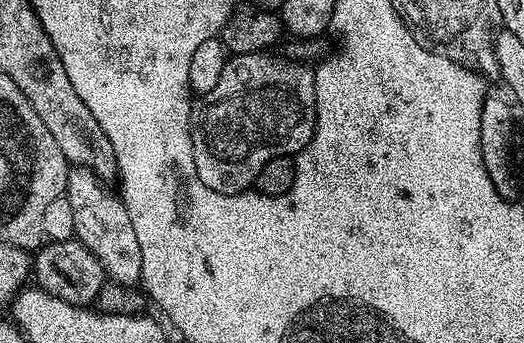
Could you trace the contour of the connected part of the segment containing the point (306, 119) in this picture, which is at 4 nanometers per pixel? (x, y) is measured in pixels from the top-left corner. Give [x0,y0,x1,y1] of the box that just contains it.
[190,52,314,193]

